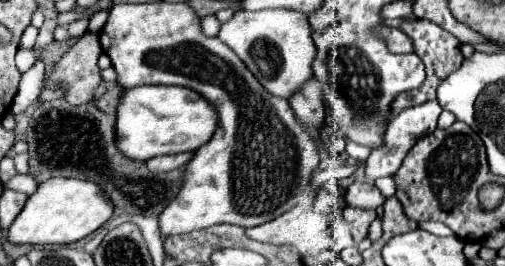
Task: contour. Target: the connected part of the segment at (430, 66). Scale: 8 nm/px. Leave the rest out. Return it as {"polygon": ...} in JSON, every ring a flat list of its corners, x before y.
{"polygon":[[414,20,414,22,402,22,400,26,398,26,408,38,412,38,412,44,414,44,414,52,422,58,422,62,425,64,425,72,426,78,424,80,424,84,420,86,420,88,416,88,416,90,410,90,410,92,402,92,402,94,398,94,396,96,396,100,390,104,390,118,388,118,388,122,392,120,392,118,396,118,402,110,406,110,406,108,410,108,410,106,416,106,416,104,422,104,424,100,432,100,432,98,436,98,436,88,438,88,438,84,440,84,440,80,444,80,444,76,448,76,450,72,454,72,456,68,460,68,460,64,462,64,462,54,460,54,460,40,456,38,456,36,452,36,450,32,446,32,444,28,440,28,440,26,436,26,436,24,432,24,432,22,428,22,428,20]]}

